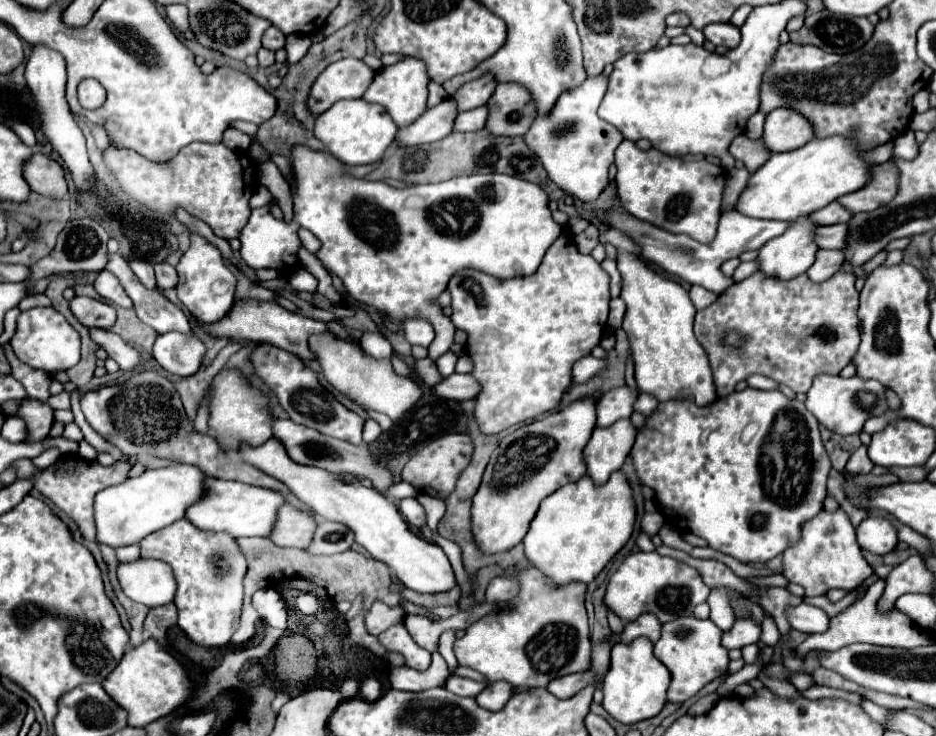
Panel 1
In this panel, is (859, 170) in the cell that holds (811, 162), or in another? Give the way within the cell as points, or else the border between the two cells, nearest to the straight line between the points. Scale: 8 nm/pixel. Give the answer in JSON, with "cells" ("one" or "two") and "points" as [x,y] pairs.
{"cells":"one","points":[[818,169]]}

